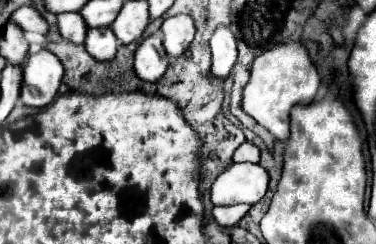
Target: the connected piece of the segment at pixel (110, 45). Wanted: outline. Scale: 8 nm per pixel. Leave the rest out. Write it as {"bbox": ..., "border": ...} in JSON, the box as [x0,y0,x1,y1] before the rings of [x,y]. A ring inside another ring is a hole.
{"bbox":[84,28,118,62],"border":[[[94,28],[88,30],[84,46],[98,62],[110,62],[118,50],[118,38],[114,38],[114,32],[110,28]]]}

